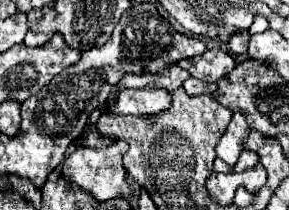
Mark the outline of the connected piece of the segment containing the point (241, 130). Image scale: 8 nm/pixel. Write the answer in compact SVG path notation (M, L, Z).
M240 112L232 114L232 120L224 132L224 136L220 138L218 146L216 146L216 154L218 158L222 158L226 164L234 164L240 156L240 152L244 150L244 142L250 134L250 126L246 122L246 116L242 118Z

